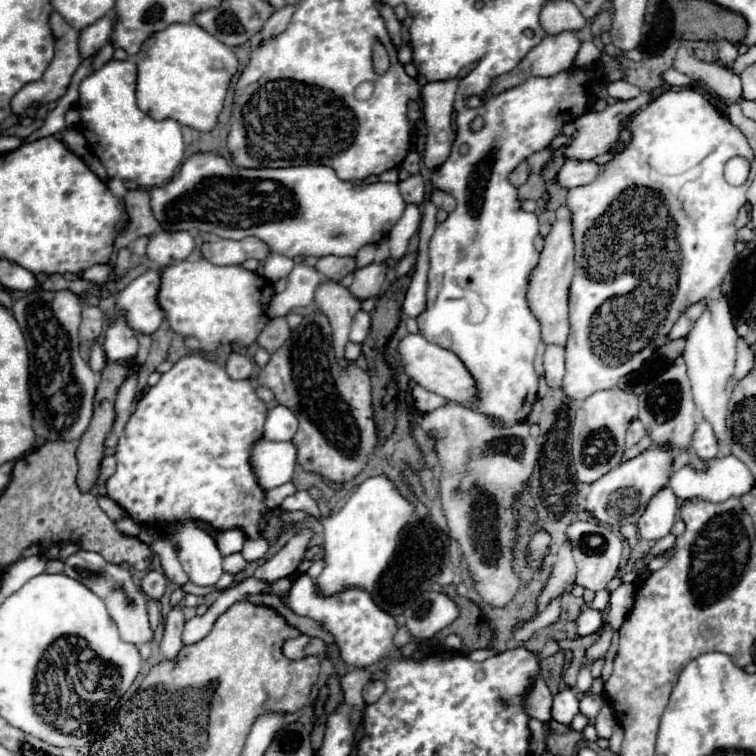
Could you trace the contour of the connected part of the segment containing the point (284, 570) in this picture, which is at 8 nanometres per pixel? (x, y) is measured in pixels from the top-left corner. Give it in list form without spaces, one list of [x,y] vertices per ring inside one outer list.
[[[301,529],[297,531],[289,543],[277,553],[273,555],[267,563],[263,563],[257,571],[255,571],[255,579],[261,579],[261,581],[267,581],[267,583],[275,583],[283,577],[289,577],[291,573],[297,571],[299,563],[301,563],[301,557],[307,549],[307,543],[311,539],[311,531],[309,529]]]

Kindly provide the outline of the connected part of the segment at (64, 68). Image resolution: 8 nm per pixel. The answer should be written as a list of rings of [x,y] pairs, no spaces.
[[[51,11],[49,15],[49,27],[53,31],[53,37],[55,37],[55,57],[53,61],[49,63],[45,75],[39,79],[39,81],[33,81],[33,83],[27,83],[11,101],[11,109],[13,113],[23,113],[23,109],[27,109],[29,105],[33,103],[49,103],[49,101],[57,101],[65,95],[67,87],[69,87],[69,81],[73,77],[73,73],[77,71],[79,63],[81,63],[81,57],[79,57],[79,49],[77,49],[77,39],[79,39],[79,31],[75,31],[57,11]]]

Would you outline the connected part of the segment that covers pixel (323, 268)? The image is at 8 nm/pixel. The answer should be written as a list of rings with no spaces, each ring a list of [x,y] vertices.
[[[327,255],[327,257],[319,257],[315,263],[315,269],[319,269],[319,273],[327,279],[339,281],[345,275],[355,271],[355,259],[353,257],[335,257],[335,255]]]

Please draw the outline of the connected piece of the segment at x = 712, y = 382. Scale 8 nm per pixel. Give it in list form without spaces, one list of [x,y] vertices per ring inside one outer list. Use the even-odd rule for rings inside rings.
[[[713,295],[709,299],[703,301],[707,305],[705,313],[697,319],[695,327],[689,331],[687,345],[685,345],[685,353],[683,359],[687,363],[687,371],[689,371],[689,379],[691,379],[691,387],[693,387],[693,397],[695,397],[695,405],[699,405],[703,417],[711,423],[715,437],[719,441],[721,453],[725,449],[725,417],[727,417],[727,401],[729,401],[729,391],[727,385],[729,381],[733,381],[733,373],[735,373],[735,347],[737,347],[737,333],[733,327],[733,319],[731,319],[731,311],[727,305],[727,297],[723,295]]]

